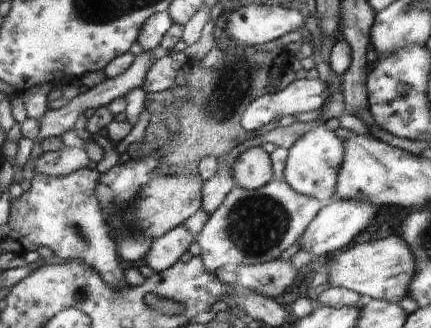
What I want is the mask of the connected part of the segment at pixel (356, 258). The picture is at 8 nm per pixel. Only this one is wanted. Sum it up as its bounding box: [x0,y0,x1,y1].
[327,235,415,304]

